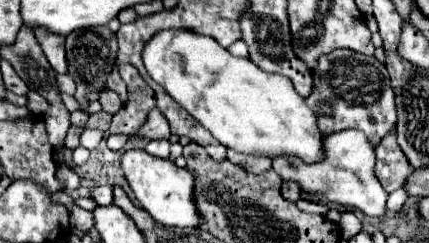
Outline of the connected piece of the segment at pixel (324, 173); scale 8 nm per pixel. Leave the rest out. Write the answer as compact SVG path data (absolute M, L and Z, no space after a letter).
M340 130L322 138L324 156L314 164L304 164L300 158L272 158L272 170L286 182L296 182L304 192L326 198L332 204L355 208L369 216L382 216L388 194L374 174L374 146L360 130Z

